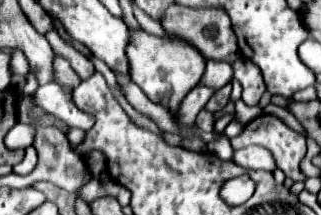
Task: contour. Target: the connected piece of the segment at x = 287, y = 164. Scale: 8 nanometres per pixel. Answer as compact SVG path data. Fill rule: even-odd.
M263 114L249 122L237 138L231 138L231 146L235 150L259 144L273 152L277 168L285 172L287 178L293 182L303 182L305 176L299 170L299 162L305 156L305 138L303 134L289 128L277 116Z

